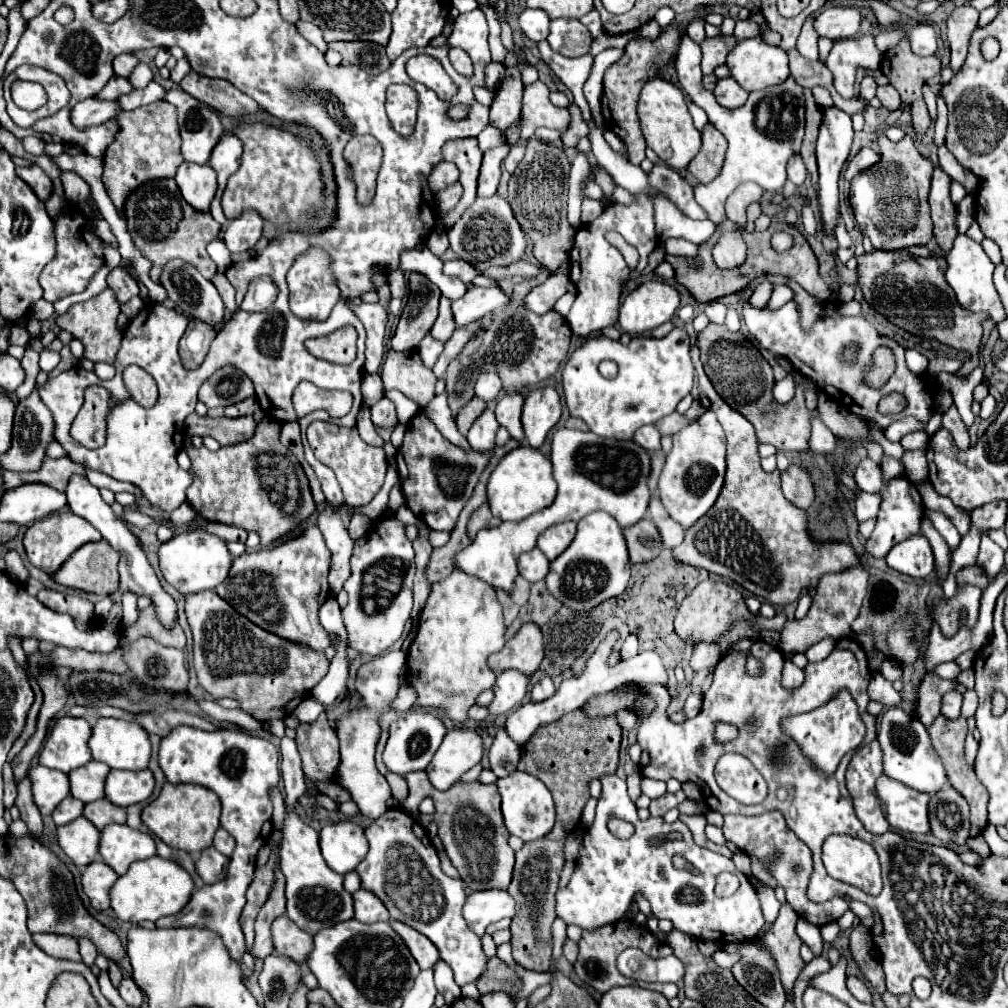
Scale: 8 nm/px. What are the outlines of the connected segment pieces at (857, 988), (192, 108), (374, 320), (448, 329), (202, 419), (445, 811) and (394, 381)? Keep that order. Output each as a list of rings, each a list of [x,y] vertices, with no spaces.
[[[847,976],[847,988],[859,1002],[871,1002],[871,992],[865,986],[865,982],[857,976]]]
[[[167,90],[165,100],[177,106],[179,112],[179,128],[181,128],[181,152],[185,162],[207,164],[219,134],[223,134],[223,126],[217,114],[203,102],[185,94],[183,90]]]
[[[363,302],[359,306],[351,306],[351,310],[355,312],[355,316],[363,322],[365,330],[367,330],[367,350],[365,350],[365,370],[369,374],[373,374],[375,370],[379,370],[381,360],[383,360],[383,338],[385,338],[385,326],[387,326],[387,310],[375,302]]]
[[[441,298],[441,306],[439,306],[439,316],[431,328],[431,336],[437,338],[439,342],[447,342],[451,338],[451,334],[455,332],[455,322],[453,322],[453,314],[451,314],[451,300]]]
[[[193,412],[191,416],[187,416],[185,428],[191,436],[193,434],[213,436],[217,442],[227,446],[227,444],[237,444],[237,442],[249,440],[251,434],[255,432],[255,422],[253,422],[253,416],[209,418],[209,416],[199,416]]]
[[[411,772],[405,776],[409,784],[409,796],[401,804],[403,810],[407,810],[409,800],[421,800],[421,798],[433,798],[435,802],[435,814],[431,820],[439,824],[439,838],[443,842],[443,848],[447,850],[447,856],[459,870],[461,880],[471,890],[507,890],[511,882],[511,872],[515,864],[515,852],[509,848],[507,838],[509,832],[503,826],[501,818],[501,796],[497,790],[497,784],[453,784],[447,792],[439,792],[431,786],[425,772]]]
[[[389,350],[381,366],[381,378],[385,390],[399,390],[421,408],[425,408],[435,396],[435,374],[419,362],[417,350],[395,352]]]

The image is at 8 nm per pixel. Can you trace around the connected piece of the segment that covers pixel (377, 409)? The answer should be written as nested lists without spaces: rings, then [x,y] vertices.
[[[381,398],[377,404],[371,408],[371,422],[379,428],[395,428],[397,426],[397,416],[395,416],[395,406],[389,398]]]

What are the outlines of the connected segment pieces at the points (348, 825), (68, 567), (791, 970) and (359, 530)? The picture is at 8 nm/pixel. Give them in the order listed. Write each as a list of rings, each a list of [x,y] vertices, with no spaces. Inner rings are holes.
[[[351,820],[327,824],[319,832],[319,844],[327,866],[337,874],[355,870],[369,850],[363,828]]]
[[[89,542],[87,546],[81,546],[53,578],[69,588],[107,596],[119,586],[117,562],[119,556],[107,546],[107,542]]]
[[[783,904],[779,910],[777,920],[765,934],[757,936],[757,945],[763,947],[773,956],[777,969],[780,971],[780,980],[786,991],[793,989],[799,972],[803,970],[805,962],[799,956],[801,938],[795,932],[797,914],[791,906]]]
[[[355,514],[351,518],[347,530],[349,530],[349,534],[351,534],[353,540],[359,540],[359,538],[363,538],[363,534],[367,534],[369,528],[371,528],[371,518],[365,516],[365,514]]]

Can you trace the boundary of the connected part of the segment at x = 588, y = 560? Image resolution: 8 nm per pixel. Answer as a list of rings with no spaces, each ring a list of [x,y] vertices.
[[[591,512],[585,518],[577,522],[577,534],[573,542],[567,546],[563,554],[559,554],[555,560],[551,560],[549,574],[545,576],[545,586],[547,590],[567,608],[575,612],[591,612],[599,604],[603,604],[609,598],[619,598],[629,582],[629,556],[627,556],[627,546],[623,538],[623,530],[619,524],[607,514],[607,512]]]

